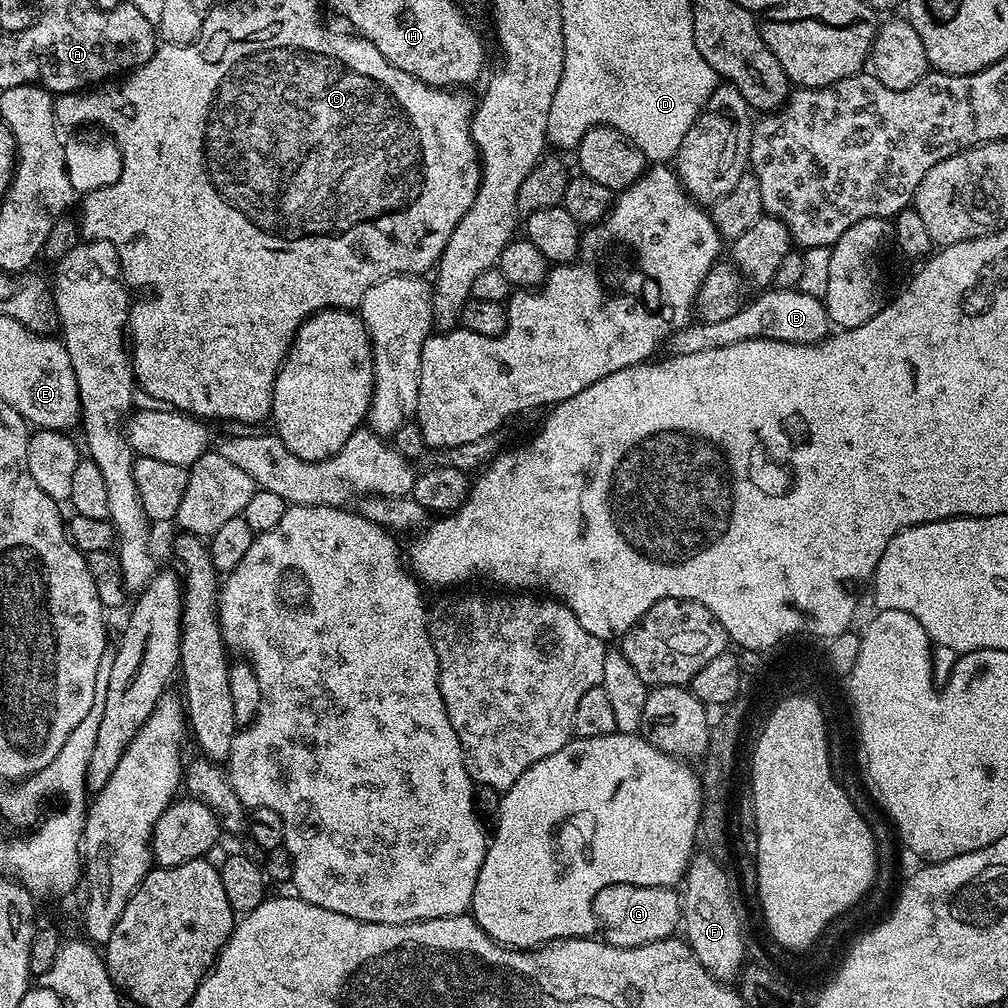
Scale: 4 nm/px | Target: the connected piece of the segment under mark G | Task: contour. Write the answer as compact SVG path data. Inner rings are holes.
M617 886L603 888L592 899L592 913L596 916L604 943L619 948L646 946L650 942L667 940L682 924L682 896L675 887Z

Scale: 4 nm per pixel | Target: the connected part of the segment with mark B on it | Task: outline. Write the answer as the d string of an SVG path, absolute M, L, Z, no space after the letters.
M776 288L775 290L764 290L761 291L759 295L760 297L758 297L757 300L749 299L747 303L740 307L738 314L730 314L730 318L722 318L722 322L710 322L709 324L705 324L703 322L689 322L686 327L680 328L674 335L668 337L666 348L669 349L667 351L673 356L681 356L682 354L698 354L702 350L718 350L722 346L734 346L736 342L746 342L747 340L781 340L782 342L790 342L791 344L817 344L817 342L825 339L825 337L829 335L828 328L830 329L830 321L828 319L828 311L824 309L824 302L821 297L802 294L797 289L780 288Z

